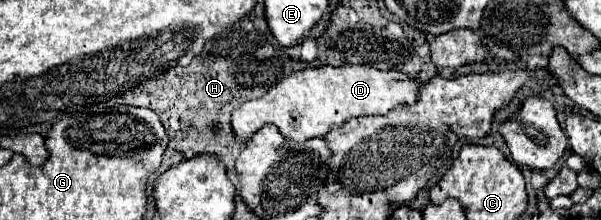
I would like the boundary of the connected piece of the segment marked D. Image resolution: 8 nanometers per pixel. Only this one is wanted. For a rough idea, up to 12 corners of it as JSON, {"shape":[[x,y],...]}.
{"shape":[[369,66],[299,70],[231,116],[295,142],[415,104],[419,84]]}

